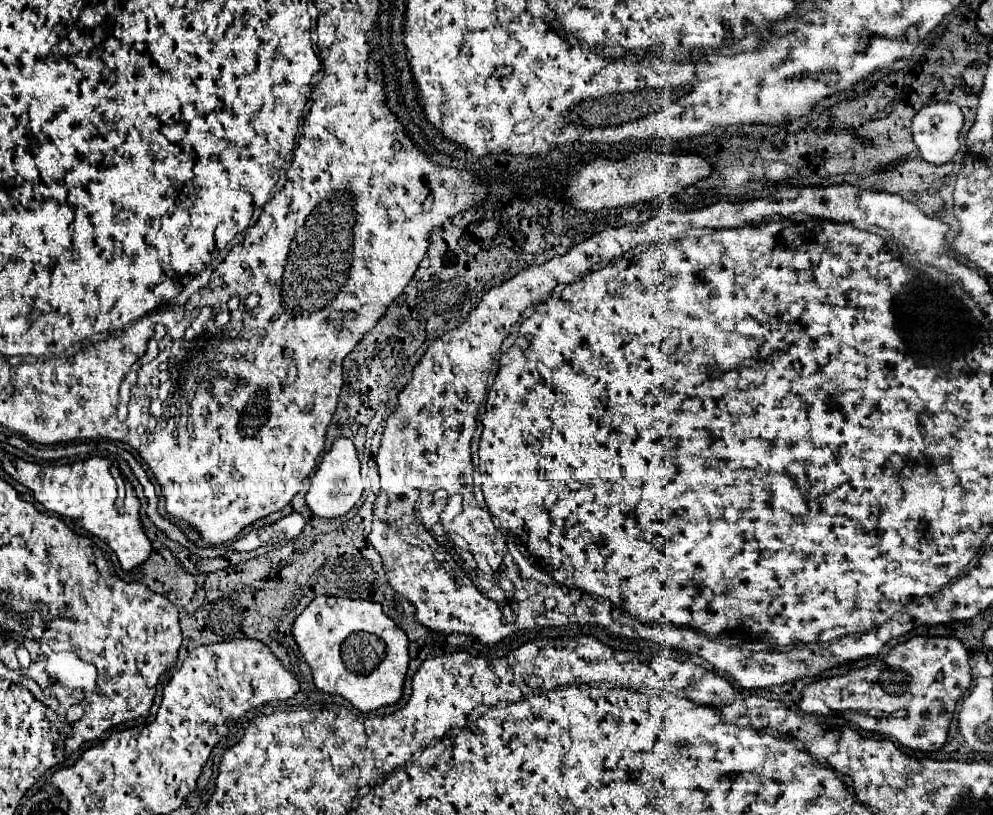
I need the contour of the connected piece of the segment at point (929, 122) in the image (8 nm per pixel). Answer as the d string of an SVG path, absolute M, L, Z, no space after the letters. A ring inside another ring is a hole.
M931 102L913 118L913 140L929 164L947 164L959 150L963 112L953 102Z

